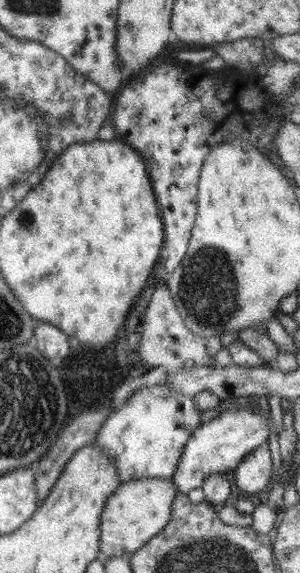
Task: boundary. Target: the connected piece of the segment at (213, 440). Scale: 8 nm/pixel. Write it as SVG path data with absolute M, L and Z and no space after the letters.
M256 408L220 413L210 421L202 423L190 434L182 450L182 458L178 460L178 469L171 478L172 484L178 488L180 494L186 495L192 489L201 488L210 475L234 471L246 454L268 441L274 429L270 413L266 412L264 415Z

